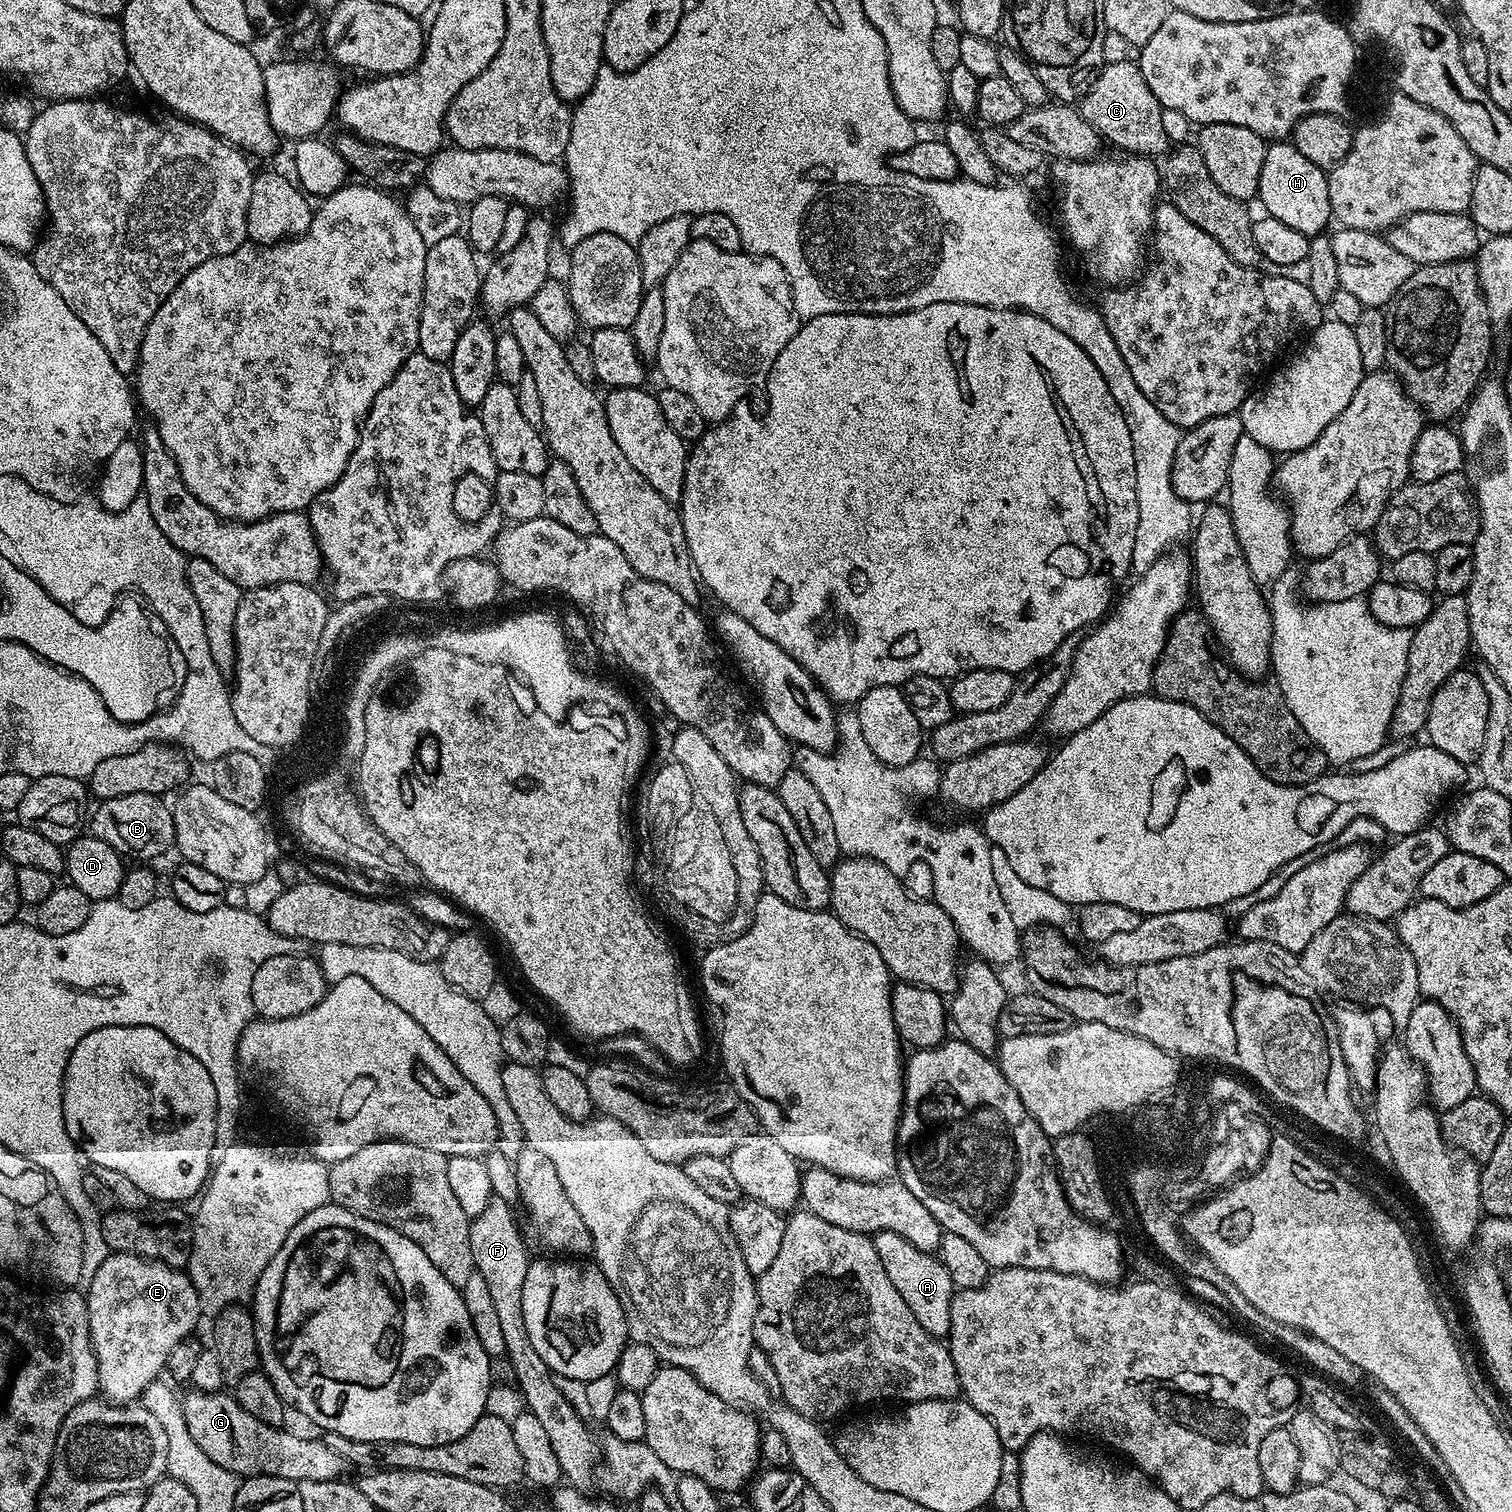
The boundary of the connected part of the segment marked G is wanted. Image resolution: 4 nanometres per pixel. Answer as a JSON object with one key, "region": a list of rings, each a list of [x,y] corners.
{"region":[[[188,1390],[182,1396],[184,1405],[184,1417],[186,1426],[190,1430],[190,1438],[198,1442],[202,1454],[218,1466],[236,1473],[237,1477],[247,1478],[249,1476],[273,1476],[274,1478],[286,1478],[297,1482],[326,1482],[327,1480],[338,1480],[345,1475],[344,1471],[350,1468],[350,1462],[338,1450],[330,1450],[330,1446],[324,1444],[323,1439],[311,1440],[308,1436],[299,1436],[296,1432],[287,1432],[287,1427],[267,1424],[254,1414],[250,1414],[237,1402],[235,1395],[224,1396],[223,1391],[201,1392],[199,1390]]]}

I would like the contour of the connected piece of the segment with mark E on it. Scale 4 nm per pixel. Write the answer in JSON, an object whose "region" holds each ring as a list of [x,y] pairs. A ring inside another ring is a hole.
{"region":[[[112,1252],[98,1274],[87,1281],[88,1329],[98,1366],[98,1392],[103,1399],[121,1406],[139,1401],[147,1388],[157,1383],[156,1375],[168,1366],[170,1354],[193,1335],[202,1317],[200,1295],[187,1271],[172,1268],[161,1260],[146,1260],[129,1252]]]}

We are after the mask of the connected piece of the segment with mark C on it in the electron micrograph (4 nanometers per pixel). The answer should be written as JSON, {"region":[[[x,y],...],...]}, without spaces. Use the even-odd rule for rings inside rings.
{"region":[[[1135,59],[1104,64],[1095,73],[1094,81],[1078,107],[1083,120],[1090,122],[1107,143],[1109,140],[1124,148],[1120,150],[1125,153],[1160,158],[1169,151],[1170,141],[1162,126],[1164,109],[1160,107],[1158,98],[1150,94],[1150,86],[1146,86],[1146,78],[1142,78],[1142,70]]]}

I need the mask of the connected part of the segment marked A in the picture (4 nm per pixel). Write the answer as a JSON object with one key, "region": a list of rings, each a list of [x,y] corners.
{"region":[[[878,1232],[872,1236],[874,1250],[878,1250],[878,1262],[882,1262],[882,1270],[894,1282],[894,1290],[902,1294],[902,1302],[910,1306],[918,1324],[926,1330],[926,1334],[937,1338],[947,1337],[950,1330],[950,1306],[954,1295],[954,1287],[950,1273],[939,1255],[918,1250],[914,1242],[906,1242],[902,1234]]]}

